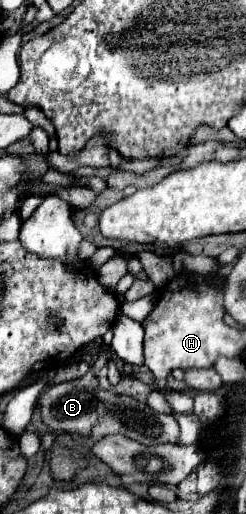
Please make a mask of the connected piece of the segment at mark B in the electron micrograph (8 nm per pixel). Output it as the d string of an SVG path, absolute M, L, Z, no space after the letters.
M89 372L83 378L47 386L39 396L39 410L45 426L53 432L73 432L93 436L95 440L107 434L123 434L141 444L165 444L179 438L179 424L173 414L159 414L131 396L105 390L99 386L95 374L89 376Z

